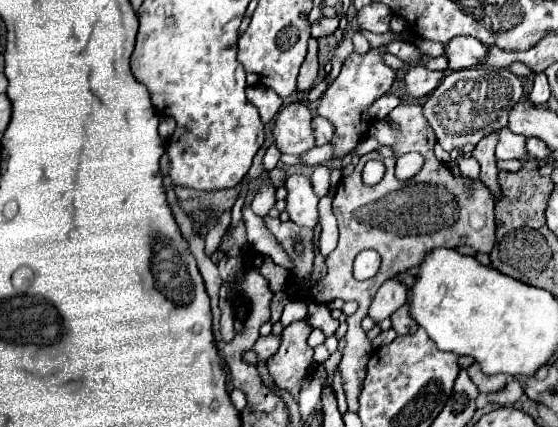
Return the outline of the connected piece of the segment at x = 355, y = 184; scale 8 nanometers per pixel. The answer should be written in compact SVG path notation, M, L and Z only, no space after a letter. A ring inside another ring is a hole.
M401 103L387 115L387 119L375 121L371 125L369 137L379 139L381 145L389 145L395 151L395 157L405 155L409 151L421 151L425 165L413 179L409 179L407 183L401 183L393 175L395 157L385 159L377 151L371 151L359 159L359 163L351 175L341 179L341 183L337 185L335 203L333 203L333 213L339 221L339 243L337 243L335 251L329 257L325 257L325 259L329 259L329 275L325 275L317 281L311 279L313 259L315 259L313 229L299 228L299 225L292 221L279 221L279 219L265 217L265 227L275 235L275 239L285 249L285 253L289 255L289 259L295 267L295 271L289 269L289 275L291 275L291 285L295 287L297 299L307 299L309 303L327 303L333 299L359 303L358 310L346 319L347 325L349 325L347 335L345 335L347 345L345 345L343 359L339 363L349 411L357 411L357 397L361 393L361 383L365 379L367 361L373 353L371 343L365 337L365 331L361 329L361 319L367 315L367 309L369 309L377 289L381 287L381 283L387 279L393 279L397 273L417 267L425 259L425 253L429 253L437 247L453 249L457 245L471 245L479 253L489 253L495 245L495 219L493 219L495 197L493 197L493 193L481 181L473 181L473 193L467 195L463 189L463 179L455 177L445 163L435 159L435 155L433 155L435 133L431 129L431 125L425 121L425 117L421 113L421 105ZM389 121L397 123L399 129L391 129ZM369 159L379 159L387 167L385 177L373 187L369 187L361 181L361 169ZM473 215L477 215L477 223L471 221ZM295 235L305 245L303 257L295 255L295 251L293 251ZM363 249L375 249L381 255L381 267L375 277L371 277L367 281L357 281L353 277L353 259Z

